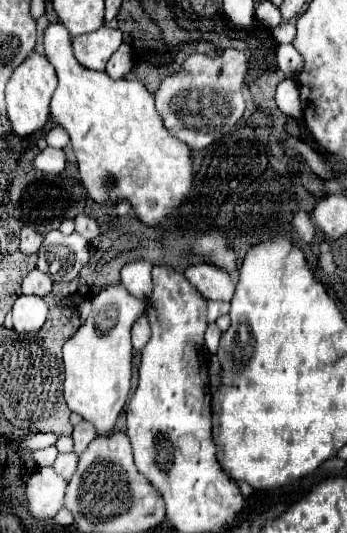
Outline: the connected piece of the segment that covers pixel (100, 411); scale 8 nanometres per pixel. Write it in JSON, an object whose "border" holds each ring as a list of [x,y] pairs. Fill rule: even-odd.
{"border":[[[122,285],[104,287],[94,297],[94,309],[80,329],[64,343],[64,399],[70,411],[78,413],[84,421],[96,425],[96,435],[110,435],[112,427],[126,405],[132,377],[132,343],[130,327],[146,303],[132,297]]]}

